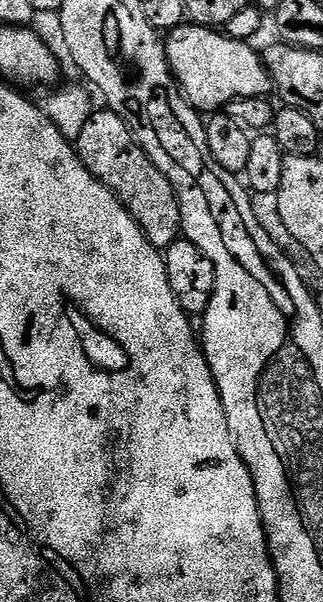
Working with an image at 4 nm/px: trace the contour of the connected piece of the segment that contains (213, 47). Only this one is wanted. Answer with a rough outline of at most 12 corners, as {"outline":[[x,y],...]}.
{"outline":[[217,29],[165,35],[170,73],[199,112],[271,93],[261,53]]}

